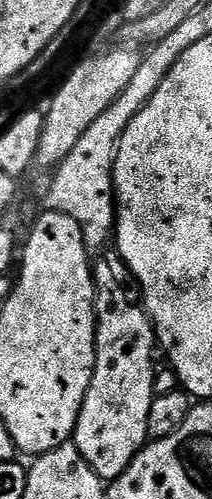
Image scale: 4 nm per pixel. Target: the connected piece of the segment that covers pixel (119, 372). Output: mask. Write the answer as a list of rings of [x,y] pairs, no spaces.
[[[110,250],[102,258],[92,268],[94,310],[98,325],[96,366],[78,415],[72,443],[103,482],[113,482],[124,474],[127,466],[148,443],[148,410],[152,410],[155,398],[156,333],[145,307],[141,303],[134,304],[126,289],[126,280],[129,281],[131,275],[122,257],[117,251]]]

